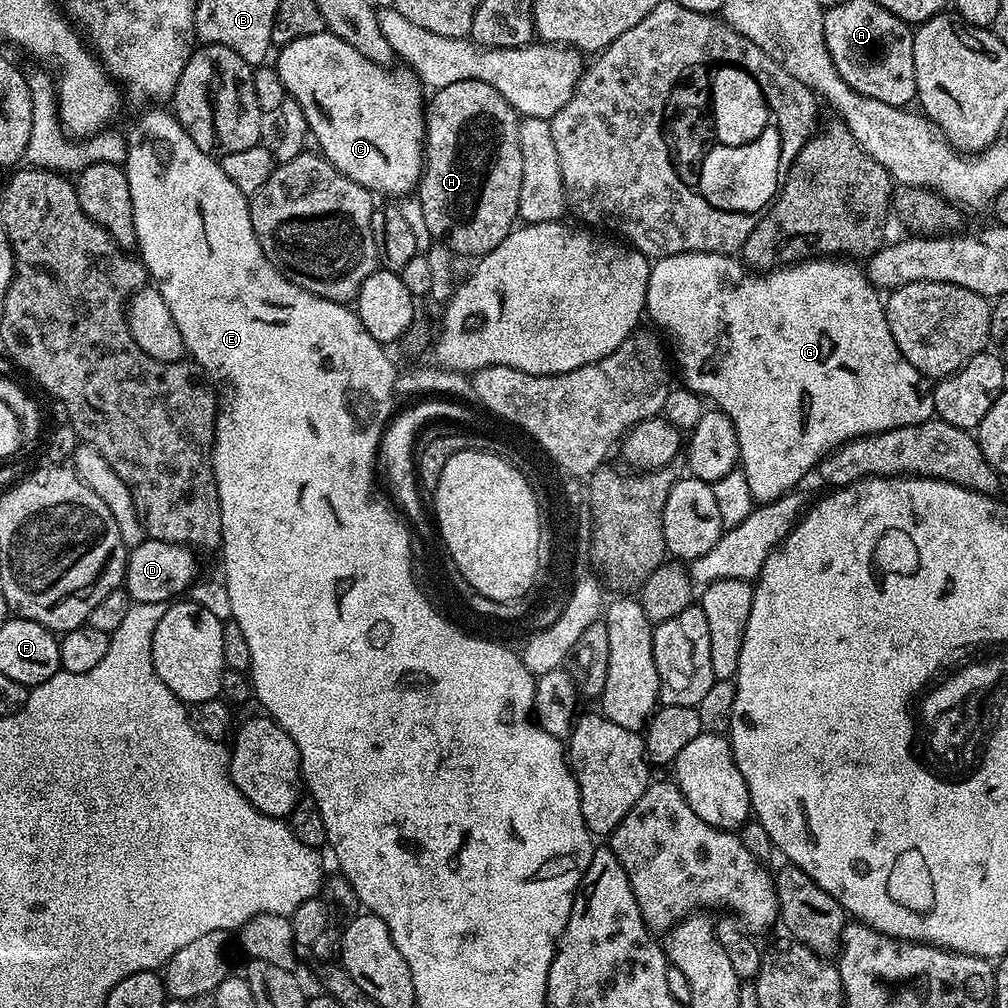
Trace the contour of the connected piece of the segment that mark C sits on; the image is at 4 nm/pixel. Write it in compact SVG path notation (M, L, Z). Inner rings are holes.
M327 30L285 44L275 56L274 66L282 78L285 93L300 103L311 139L316 139L315 147L339 172L373 194L381 192L388 196L384 198L407 197L419 185L424 171L426 96L424 100L422 84L415 72L404 66L391 68L370 62L350 42L342 42L342 38Z

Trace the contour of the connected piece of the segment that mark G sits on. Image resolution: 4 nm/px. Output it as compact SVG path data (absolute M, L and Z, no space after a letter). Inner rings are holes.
M683 252L677 256L661 256L649 267L646 290L647 319L652 319L658 327L664 328L663 335L668 335L672 339L672 344L676 347L676 360L680 363L681 374L684 375L683 387L689 388L692 392L699 392L701 397L709 401L712 399L716 403L713 405L734 422L734 430L740 443L739 467L744 469L753 501L777 500L779 496L793 491L799 485L796 483L811 468L813 471L828 453L847 440L868 436L872 432L914 426L933 419L934 409L929 385L925 377L920 375L920 371L910 366L906 358L902 358L902 350L898 350L894 334L890 334L890 326L884 313L885 301L878 289L868 281L867 271L856 264L859 263L849 262L844 258L813 258L757 274L755 271L746 270L745 265L732 254Z

